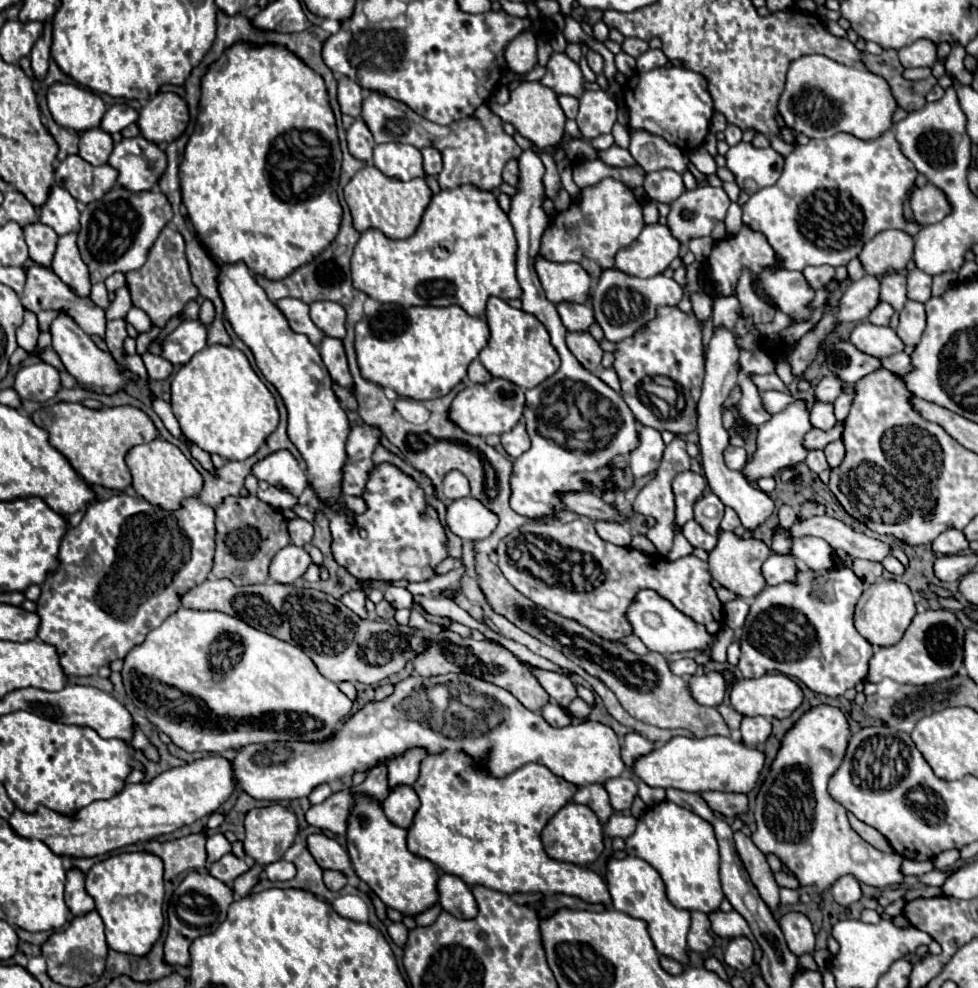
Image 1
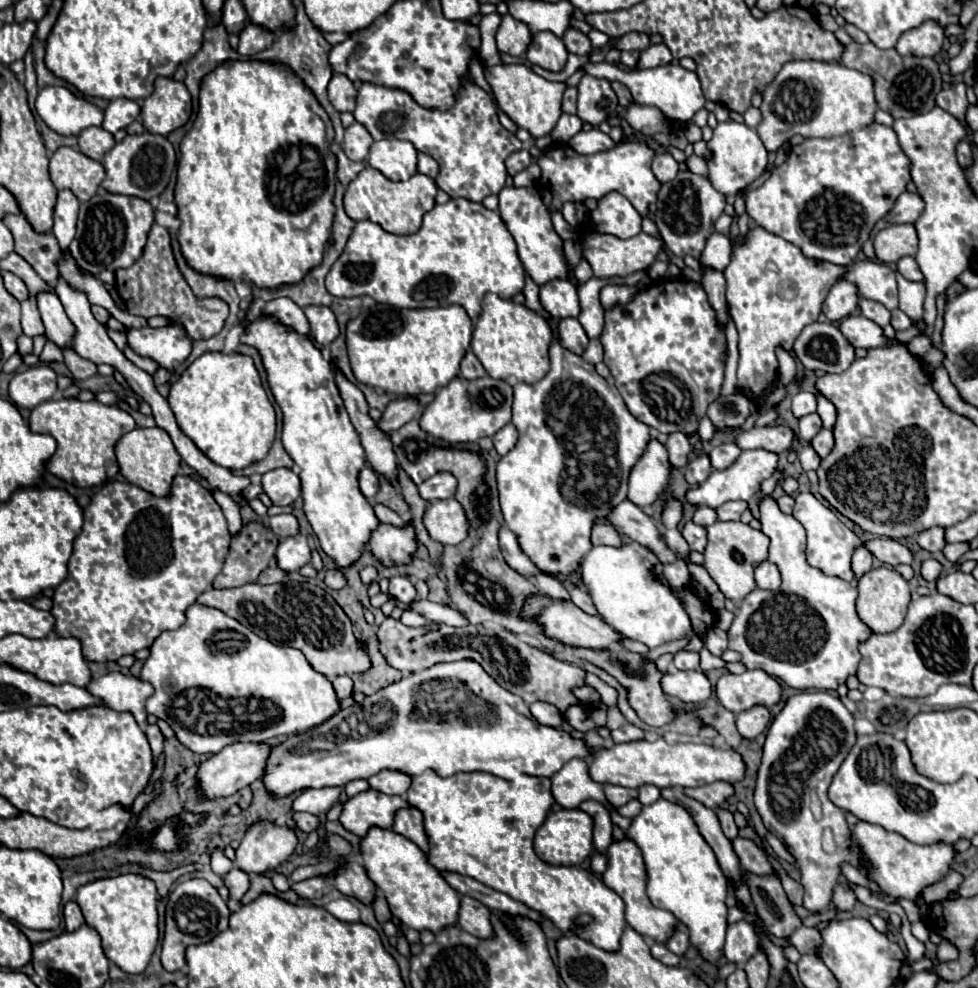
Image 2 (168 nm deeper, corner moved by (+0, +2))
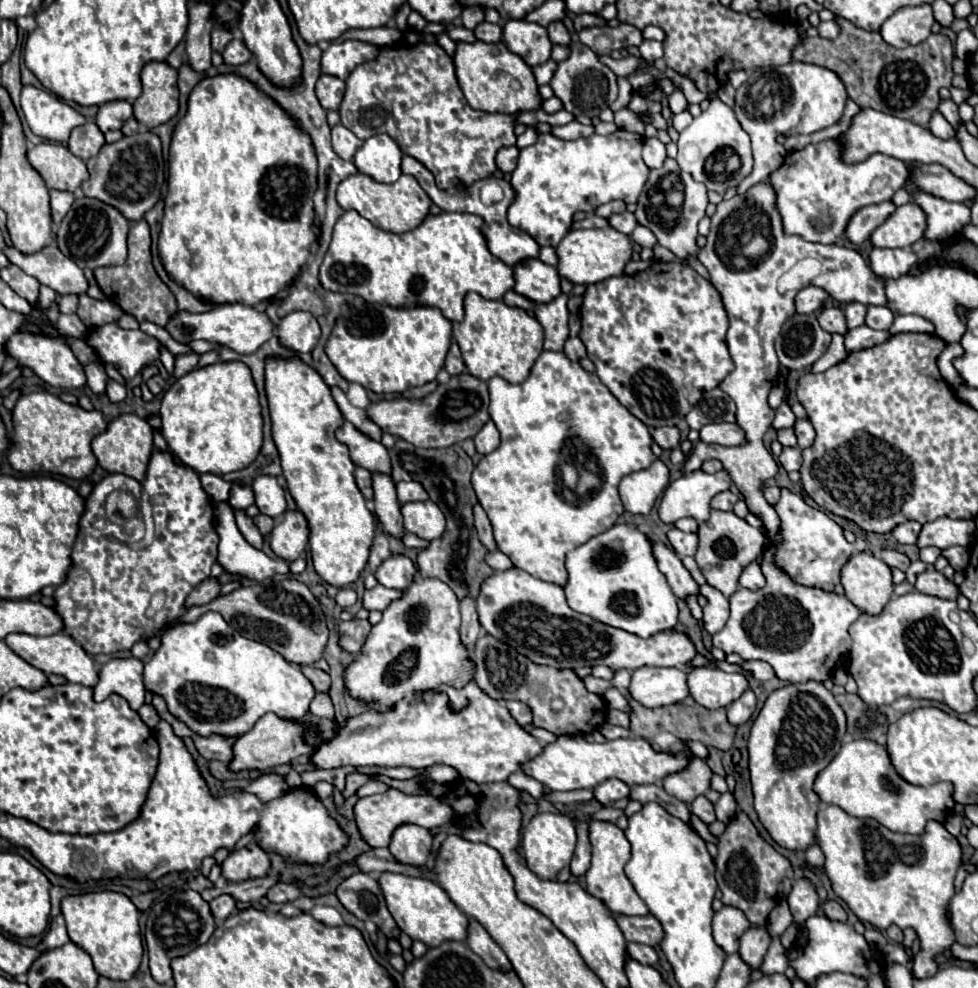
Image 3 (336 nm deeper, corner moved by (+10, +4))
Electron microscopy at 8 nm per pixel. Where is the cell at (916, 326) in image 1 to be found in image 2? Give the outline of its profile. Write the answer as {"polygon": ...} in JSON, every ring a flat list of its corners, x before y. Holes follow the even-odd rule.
{"polygon":[[892,310,892,326,894,330,908,330,912,320,902,310]]}

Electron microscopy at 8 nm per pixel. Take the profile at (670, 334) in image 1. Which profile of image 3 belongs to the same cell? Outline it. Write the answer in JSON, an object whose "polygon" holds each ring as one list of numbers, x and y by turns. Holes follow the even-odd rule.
{"polygon":[[656,260,652,266,632,276,622,274,590,284,582,296,580,320,582,330,578,338,584,342,588,358,596,366,596,376,610,388,614,398,648,428,678,426,702,394,716,388,726,378,726,372,734,368,726,348,728,316,720,292,678,260]]}

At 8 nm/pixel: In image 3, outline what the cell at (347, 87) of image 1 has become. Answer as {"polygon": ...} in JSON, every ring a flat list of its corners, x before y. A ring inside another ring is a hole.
{"polygon":[[322,74,318,84,316,84,316,96,322,104,322,108,326,110,338,110,340,102,342,102,342,96,344,96,344,80,336,78,336,76,328,76,328,74]]}

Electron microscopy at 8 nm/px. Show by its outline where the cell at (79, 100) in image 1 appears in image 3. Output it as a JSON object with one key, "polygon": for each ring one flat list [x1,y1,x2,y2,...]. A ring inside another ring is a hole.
{"polygon":[[34,86,22,88,20,106,30,130,36,136,52,142,66,142,70,138,70,132,86,122,82,114,78,114,56,94]]}

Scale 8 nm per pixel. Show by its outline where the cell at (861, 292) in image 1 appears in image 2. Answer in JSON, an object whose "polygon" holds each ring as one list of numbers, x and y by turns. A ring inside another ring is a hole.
{"polygon":[[840,280,830,288,830,292,822,304,822,314,830,322,840,322,856,310,858,298,860,298,860,294,856,294,856,286,852,286,852,282]]}

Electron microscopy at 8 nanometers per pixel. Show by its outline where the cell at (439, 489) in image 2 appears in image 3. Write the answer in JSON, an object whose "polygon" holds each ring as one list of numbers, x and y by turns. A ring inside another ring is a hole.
{"polygon":[[396,482,396,496,398,496,400,504,418,502,418,500,422,502,422,500,428,498,426,490,418,482]]}

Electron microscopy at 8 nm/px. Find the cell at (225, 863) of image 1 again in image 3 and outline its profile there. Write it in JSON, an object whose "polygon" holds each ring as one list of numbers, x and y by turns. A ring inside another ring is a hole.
{"polygon":[[218,896,210,902,210,910,212,910,212,916,222,922,226,920,226,916,230,916,236,908,236,902,232,900,232,896]]}

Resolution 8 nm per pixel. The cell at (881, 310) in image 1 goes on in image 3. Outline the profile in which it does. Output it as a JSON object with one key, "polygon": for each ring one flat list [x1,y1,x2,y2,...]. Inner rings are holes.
{"polygon":[[850,302,844,308,844,316,846,316,848,330,852,330,856,326,862,326,864,324,864,318,866,318,866,306,860,304,860,302]]}

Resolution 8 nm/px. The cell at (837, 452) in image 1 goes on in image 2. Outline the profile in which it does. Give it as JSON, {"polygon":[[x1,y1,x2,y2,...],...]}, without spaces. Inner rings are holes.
{"polygon":[[822,428,816,434,816,438,812,438,812,448,818,452,820,458,826,458,832,452,832,446,834,446,834,434,826,428]]}

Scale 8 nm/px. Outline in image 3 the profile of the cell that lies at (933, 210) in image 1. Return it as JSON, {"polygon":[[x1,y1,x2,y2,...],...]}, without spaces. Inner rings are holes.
{"polygon":[[882,202,874,206,860,208,852,218,850,224,846,224,844,238,848,238,852,244,862,244,868,240,868,236,896,210,892,202]]}

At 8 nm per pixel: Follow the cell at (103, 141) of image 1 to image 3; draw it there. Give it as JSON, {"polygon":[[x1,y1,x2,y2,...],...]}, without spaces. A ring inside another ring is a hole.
{"polygon":[[88,120,86,124,74,128,70,134,70,140,68,140,70,152,74,156,82,158,84,162,90,156,96,156,102,146,104,146,104,134,100,132,98,124,94,124,94,120]]}

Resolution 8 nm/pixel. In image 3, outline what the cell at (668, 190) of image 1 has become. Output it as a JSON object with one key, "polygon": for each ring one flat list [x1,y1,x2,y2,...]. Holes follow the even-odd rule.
{"polygon":[[644,138,642,158,648,168,662,168,666,160,666,148,658,138]]}

